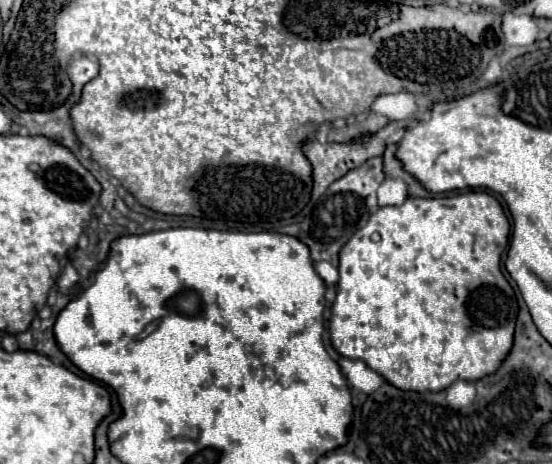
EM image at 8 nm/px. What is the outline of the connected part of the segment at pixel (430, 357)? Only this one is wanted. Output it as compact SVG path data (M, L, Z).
M469 191L459 193L453 197L431 197L431 199L417 199L409 197L403 205L395 207L379 207L377 213L369 217L367 227L359 229L341 249L339 255L339 283L337 283L337 299L331 307L329 319L329 333L331 343L339 355L349 359L361 359L367 363L369 369L381 373L391 385L399 389L413 389L413 391L443 391L453 385L457 379L477 381L497 371L497 365L505 361L509 349L513 347L513 329L519 313L519 305L513 293L513 287L501 273L501 253L509 245L509 219L501 207L501 203L485 193L485 191Z

